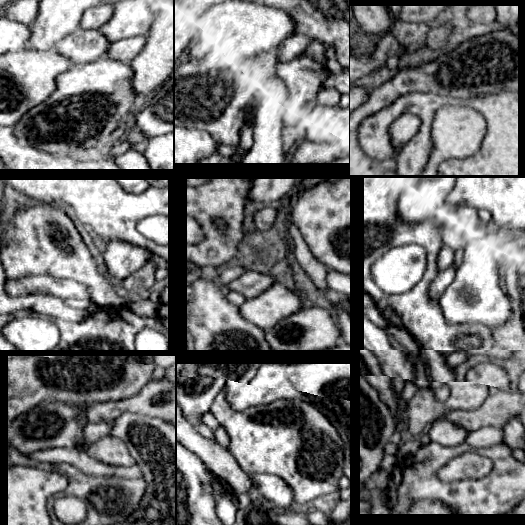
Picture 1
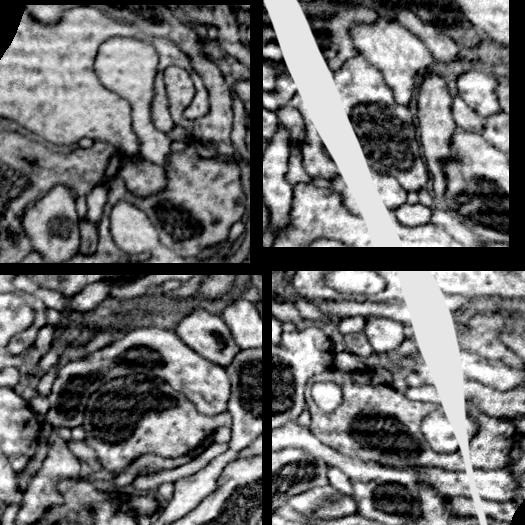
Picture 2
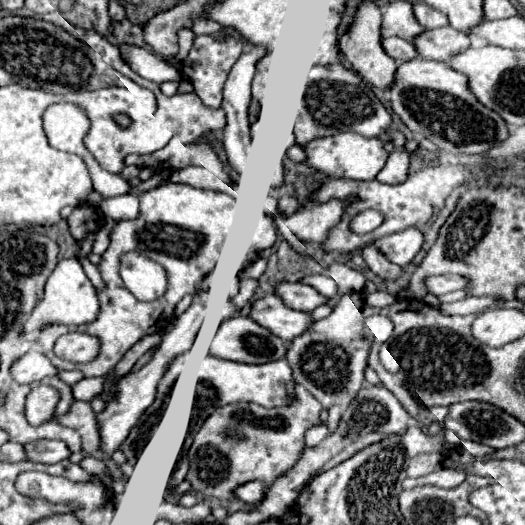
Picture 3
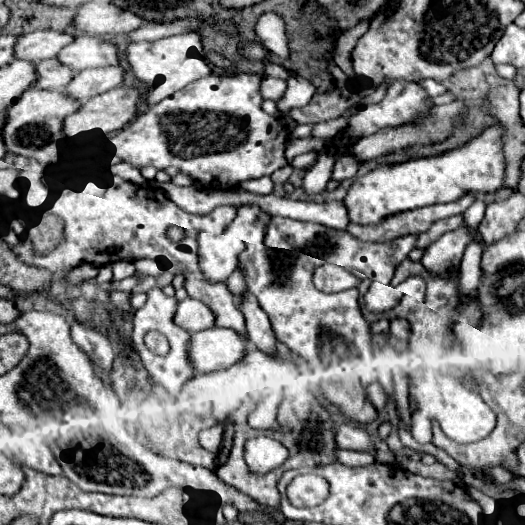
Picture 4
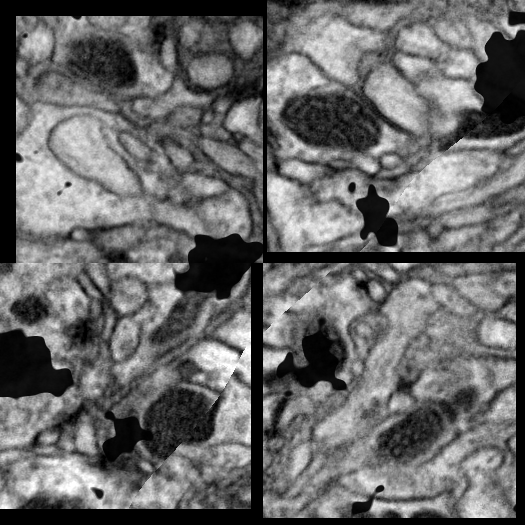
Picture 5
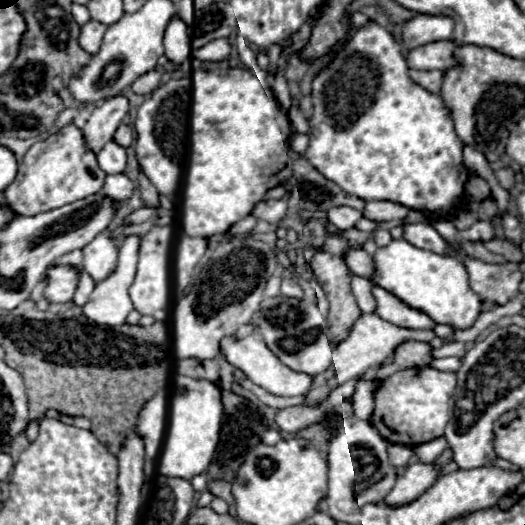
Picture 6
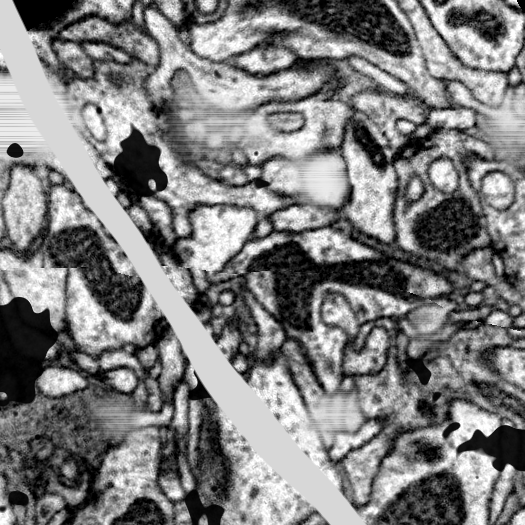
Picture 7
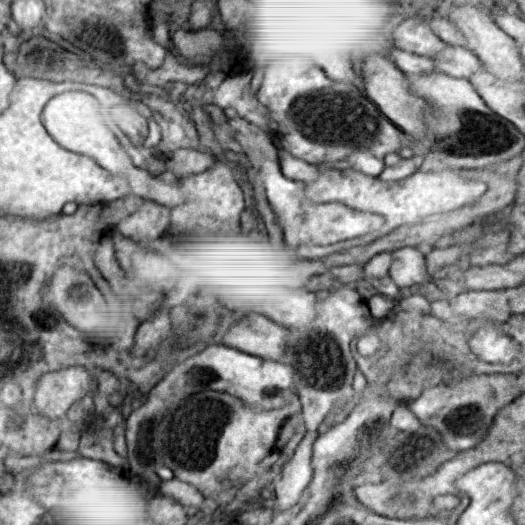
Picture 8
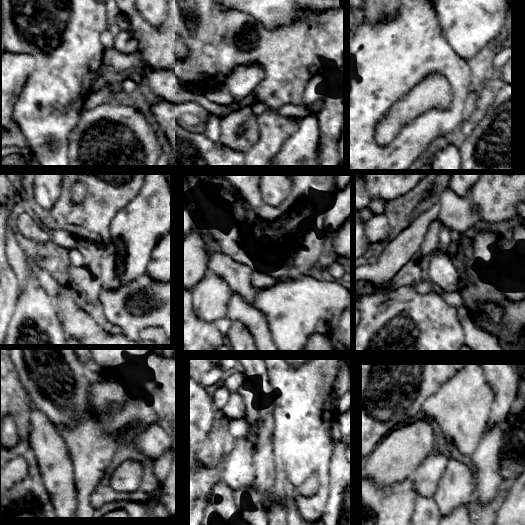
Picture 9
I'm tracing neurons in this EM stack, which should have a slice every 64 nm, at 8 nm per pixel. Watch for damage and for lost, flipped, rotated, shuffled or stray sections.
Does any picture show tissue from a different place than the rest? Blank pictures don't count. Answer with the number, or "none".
6

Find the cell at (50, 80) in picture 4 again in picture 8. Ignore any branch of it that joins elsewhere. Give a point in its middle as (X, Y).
(454, 61)

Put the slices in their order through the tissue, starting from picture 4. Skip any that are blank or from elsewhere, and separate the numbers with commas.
4, 7, 9, 5, 8, 2, 1, 3

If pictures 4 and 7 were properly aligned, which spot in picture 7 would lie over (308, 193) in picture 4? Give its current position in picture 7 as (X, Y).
(238, 317)

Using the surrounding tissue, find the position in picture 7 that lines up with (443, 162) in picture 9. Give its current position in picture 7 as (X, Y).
(172, 477)

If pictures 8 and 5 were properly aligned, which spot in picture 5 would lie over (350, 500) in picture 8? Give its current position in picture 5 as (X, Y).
(348, 483)

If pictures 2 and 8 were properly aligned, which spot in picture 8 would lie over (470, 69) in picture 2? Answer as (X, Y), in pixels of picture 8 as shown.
(390, 17)

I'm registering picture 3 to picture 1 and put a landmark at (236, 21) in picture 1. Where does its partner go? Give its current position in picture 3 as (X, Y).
(276, 12)

